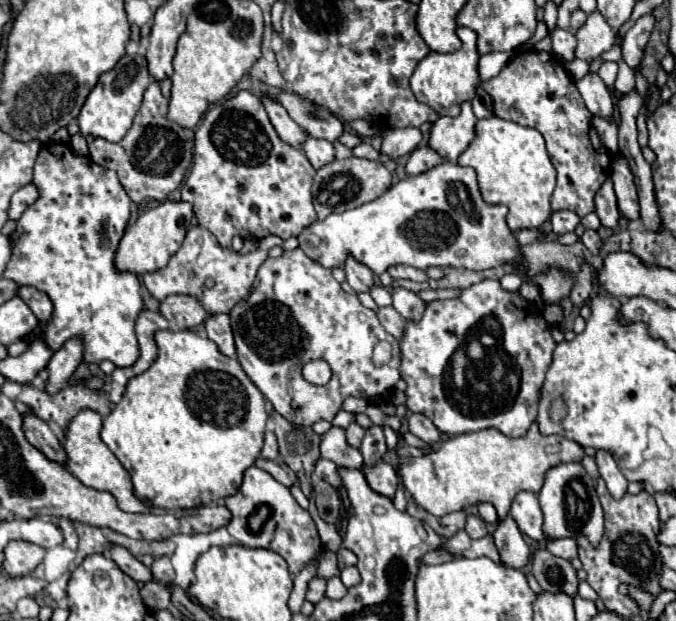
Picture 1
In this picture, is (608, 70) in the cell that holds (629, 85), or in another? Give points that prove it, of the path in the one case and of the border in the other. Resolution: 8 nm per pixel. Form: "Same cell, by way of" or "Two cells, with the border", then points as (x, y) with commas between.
Two cells, with the border (616, 93), (615, 81), (619, 72), (617, 64)

